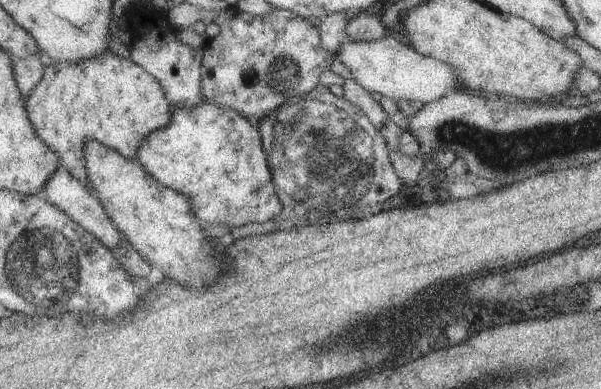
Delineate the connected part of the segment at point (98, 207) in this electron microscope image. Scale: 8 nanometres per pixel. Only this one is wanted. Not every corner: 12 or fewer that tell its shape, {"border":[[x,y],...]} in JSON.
{"border":[[69,169],[43,187],[49,200],[110,250],[124,237]]}

